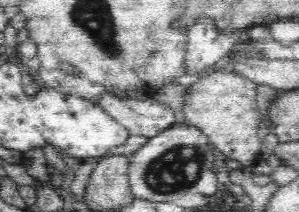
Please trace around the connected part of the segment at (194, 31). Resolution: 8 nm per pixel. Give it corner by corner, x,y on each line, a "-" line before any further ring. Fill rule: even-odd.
209,20
198,21
186,34
183,70
185,74
200,77
220,66
229,56
227,51
237,41
233,36
221,36
219,29

